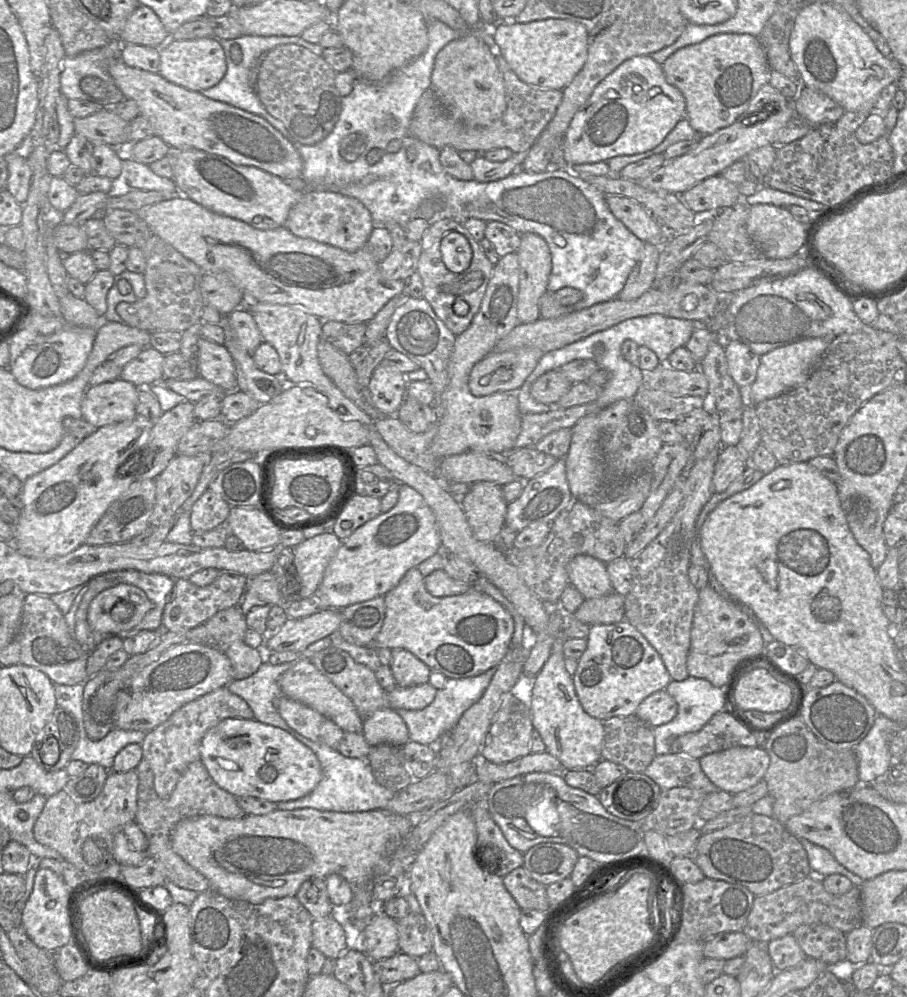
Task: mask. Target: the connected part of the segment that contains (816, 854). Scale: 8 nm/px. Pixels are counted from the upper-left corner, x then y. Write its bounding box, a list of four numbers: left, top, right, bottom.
[798,838,865,887]

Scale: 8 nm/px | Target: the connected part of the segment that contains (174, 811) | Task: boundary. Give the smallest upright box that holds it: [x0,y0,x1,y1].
[135,759,246,893]

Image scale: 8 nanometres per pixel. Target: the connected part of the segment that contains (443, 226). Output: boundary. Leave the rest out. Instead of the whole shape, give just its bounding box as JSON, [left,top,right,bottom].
[416,218,494,335]

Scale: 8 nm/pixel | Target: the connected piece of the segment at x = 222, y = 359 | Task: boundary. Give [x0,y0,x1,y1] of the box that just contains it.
[198,337,237,392]

